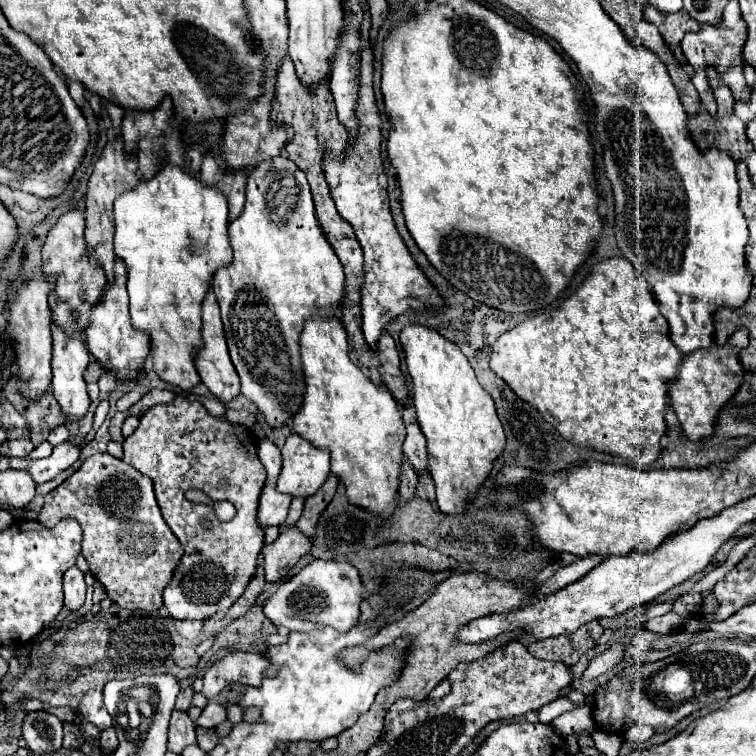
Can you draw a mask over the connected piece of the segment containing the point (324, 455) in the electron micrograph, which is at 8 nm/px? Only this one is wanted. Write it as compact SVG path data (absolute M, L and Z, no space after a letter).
M296 432L282 446L284 466L278 478L278 490L292 496L312 496L330 474L330 452L316 448Z

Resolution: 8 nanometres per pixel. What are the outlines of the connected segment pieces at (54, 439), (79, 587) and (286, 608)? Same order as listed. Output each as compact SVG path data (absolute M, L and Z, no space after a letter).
M62 424L62 426L58 426L58 428L54 428L54 430L50 432L48 442L50 442L52 446L58 446L60 442L64 442L64 440L68 440L68 438L70 438L70 432L68 432L68 428Z
M72 566L64 572L64 606L70 610L78 610L86 598L86 582L84 574Z
M314 560L304 566L296 576L282 582L280 588L264 602L262 610L278 628L282 626L296 632L308 632L318 626L332 626L340 632L348 632L360 618L360 588L360 574L352 564Z

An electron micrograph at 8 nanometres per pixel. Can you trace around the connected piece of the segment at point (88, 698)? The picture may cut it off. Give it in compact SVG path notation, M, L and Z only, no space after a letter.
M96 686L92 690L88 690L82 700L80 700L80 706L78 706L78 714L94 724L98 730L106 730L110 728L114 722L112 722L112 716L108 714L108 710L104 708L104 702L102 702L102 688Z

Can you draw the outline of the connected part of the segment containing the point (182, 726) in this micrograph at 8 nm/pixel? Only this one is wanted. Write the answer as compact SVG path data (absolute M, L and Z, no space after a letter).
M174 710L172 718L170 718L170 728L168 728L168 750L180 754L184 750L184 746L196 744L194 730L196 730L196 726L190 720L188 712Z

